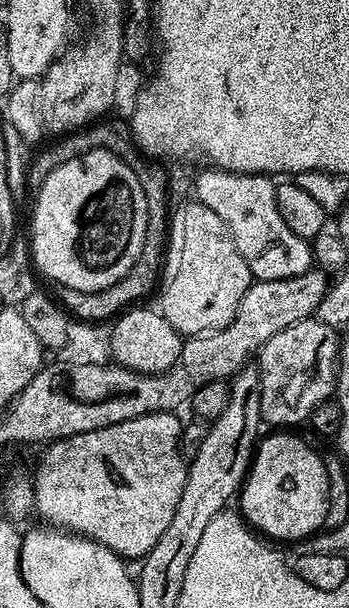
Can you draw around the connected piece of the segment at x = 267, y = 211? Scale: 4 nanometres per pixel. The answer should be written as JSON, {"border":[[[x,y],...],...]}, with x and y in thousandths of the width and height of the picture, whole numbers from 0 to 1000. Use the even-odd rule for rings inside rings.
{"border":[[[605,273],[587,278],[562,289],[559,327],[648,365],[648,378],[659,378],[682,418],[705,424],[705,438],[716,438],[734,461],[842,457],[897,439],[891,400],[834,382],[808,352],[797,352],[782,291],[739,283],[642,283]]]}

